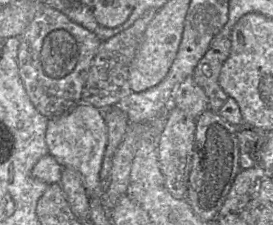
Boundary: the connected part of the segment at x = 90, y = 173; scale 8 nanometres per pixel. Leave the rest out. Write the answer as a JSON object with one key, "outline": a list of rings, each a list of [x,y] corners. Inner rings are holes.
{"outline":[[[80,102],[66,113],[48,120],[45,140],[49,153],[63,166],[76,170],[90,197],[100,199],[100,170],[107,145],[108,133],[103,110]]]}

